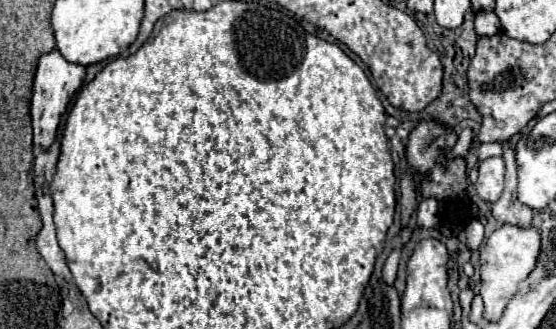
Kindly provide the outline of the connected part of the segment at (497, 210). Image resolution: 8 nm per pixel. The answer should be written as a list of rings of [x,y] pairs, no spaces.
[[[504,142],[502,146],[506,162],[506,186],[502,198],[492,204],[492,216],[502,224],[528,228],[532,224],[532,208],[520,204],[516,198],[516,150],[508,142]]]

